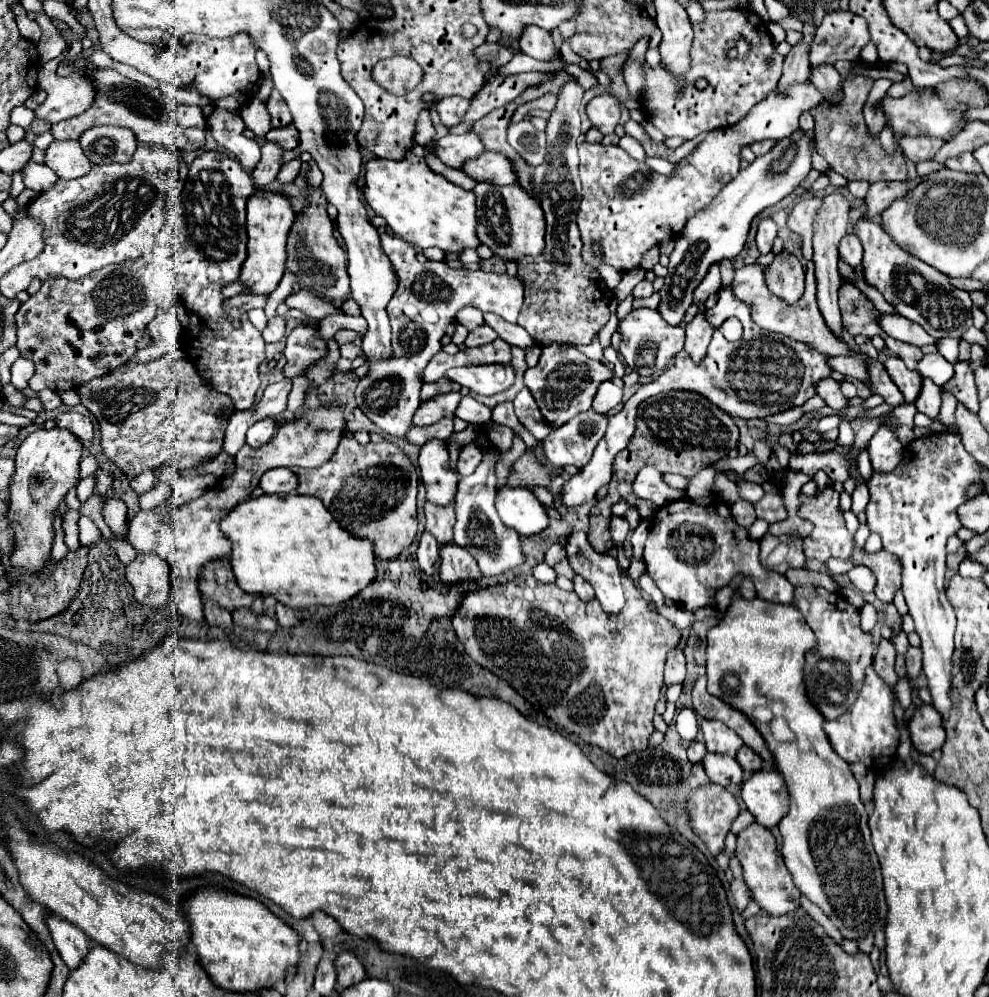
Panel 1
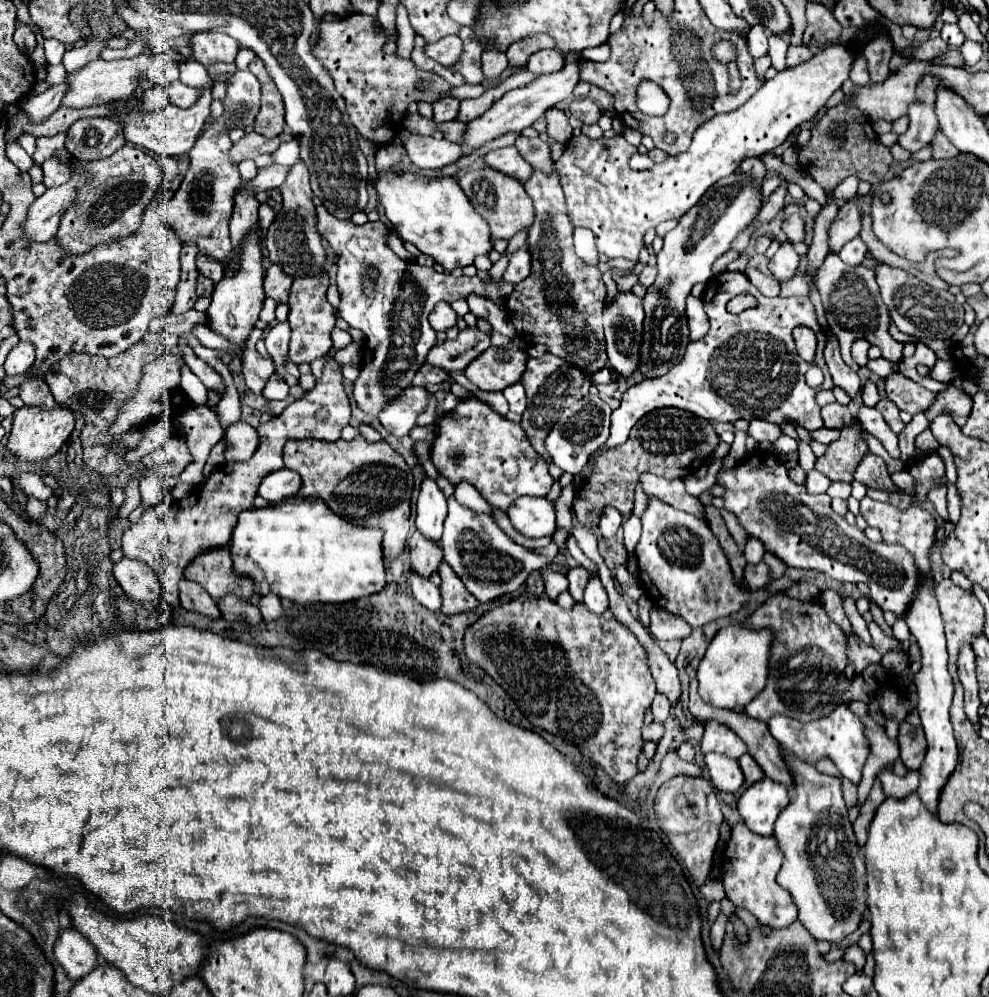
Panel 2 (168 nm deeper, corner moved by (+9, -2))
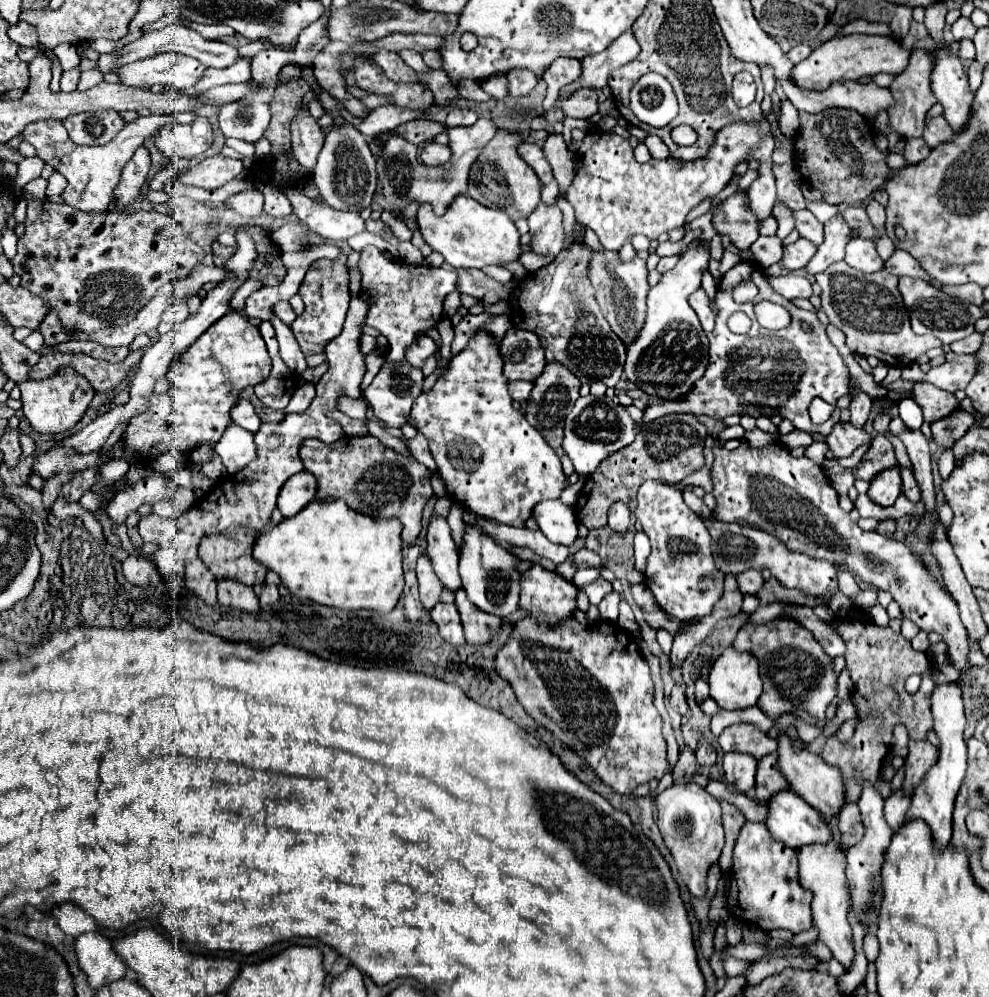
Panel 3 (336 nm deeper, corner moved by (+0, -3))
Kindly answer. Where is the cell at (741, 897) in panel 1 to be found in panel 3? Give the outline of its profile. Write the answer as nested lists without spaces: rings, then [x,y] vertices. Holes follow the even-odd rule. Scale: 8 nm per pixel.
[[[727,959],[727,961],[725,961],[725,971],[727,971],[729,977],[743,975],[743,973],[745,973],[745,961],[739,961],[739,959]]]

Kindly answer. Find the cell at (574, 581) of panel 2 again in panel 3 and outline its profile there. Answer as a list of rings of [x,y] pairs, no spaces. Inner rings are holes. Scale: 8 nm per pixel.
[[[597,579],[595,583],[587,585],[583,591],[589,595],[591,605],[599,605],[599,603],[603,601],[603,597],[605,597],[607,593],[611,593],[611,591],[613,591],[613,587],[611,587],[611,583],[609,583],[609,581],[605,581],[605,579]]]

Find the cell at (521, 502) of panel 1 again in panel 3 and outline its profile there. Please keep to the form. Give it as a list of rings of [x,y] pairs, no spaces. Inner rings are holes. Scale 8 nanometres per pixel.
[[[559,499],[541,501],[533,509],[533,517],[539,523],[543,535],[557,545],[573,545],[577,539],[577,519],[575,509],[563,505]]]

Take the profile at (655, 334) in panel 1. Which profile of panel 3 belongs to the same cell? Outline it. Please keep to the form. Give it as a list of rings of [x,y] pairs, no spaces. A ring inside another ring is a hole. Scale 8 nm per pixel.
[[[595,251],[589,261],[589,279],[591,285],[595,287],[597,303],[603,311],[603,317],[611,325],[611,329],[619,335],[619,339],[625,345],[631,345],[637,333],[643,327],[645,321],[645,311],[647,311],[647,265],[645,259],[631,259],[631,261],[621,261],[617,251]]]

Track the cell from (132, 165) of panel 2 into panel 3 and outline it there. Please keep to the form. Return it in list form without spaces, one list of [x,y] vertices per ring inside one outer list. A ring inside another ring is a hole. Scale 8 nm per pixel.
[[[139,147],[121,171],[121,181],[115,189],[115,201],[109,205],[109,211],[123,209],[121,205],[129,205],[141,195],[141,189],[147,181],[149,167],[151,167],[149,151],[147,147]]]

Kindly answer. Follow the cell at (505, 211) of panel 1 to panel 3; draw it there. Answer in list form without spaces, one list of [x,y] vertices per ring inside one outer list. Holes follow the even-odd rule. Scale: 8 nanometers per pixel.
[[[499,127],[497,135],[483,147],[479,159],[471,165],[469,173],[469,197],[479,201],[485,207],[503,207],[503,211],[511,217],[511,221],[525,219],[531,215],[531,211],[539,205],[541,201],[541,183],[531,171],[531,167],[517,155],[517,147],[523,143],[521,133],[509,131],[505,127]]]

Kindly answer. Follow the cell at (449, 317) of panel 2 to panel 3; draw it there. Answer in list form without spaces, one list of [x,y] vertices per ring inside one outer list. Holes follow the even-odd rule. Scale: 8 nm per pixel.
[[[451,291],[445,299],[445,315],[451,317],[453,313],[457,313],[457,309],[461,307],[461,301],[459,301],[459,291]]]

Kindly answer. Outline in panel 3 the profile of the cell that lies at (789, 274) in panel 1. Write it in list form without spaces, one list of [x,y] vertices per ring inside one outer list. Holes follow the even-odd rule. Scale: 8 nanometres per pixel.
[[[797,239],[791,245],[785,245],[785,253],[783,253],[783,267],[789,271],[795,269],[803,269],[809,259],[815,255],[815,245],[807,239]]]

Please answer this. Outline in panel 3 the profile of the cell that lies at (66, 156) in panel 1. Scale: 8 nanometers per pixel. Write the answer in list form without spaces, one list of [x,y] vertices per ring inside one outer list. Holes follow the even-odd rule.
[[[55,171],[55,173],[49,177],[49,181],[47,181],[47,189],[45,189],[47,199],[61,195],[61,193],[63,193],[63,189],[65,189],[65,185],[67,185],[65,177],[63,177],[61,173],[57,173],[57,171]]]

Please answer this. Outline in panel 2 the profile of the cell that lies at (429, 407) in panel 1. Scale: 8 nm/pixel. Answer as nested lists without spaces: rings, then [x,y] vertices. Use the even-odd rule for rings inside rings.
[[[408,386],[394,402],[390,402],[378,416],[382,426],[394,436],[406,436],[414,426],[418,416],[428,408],[430,392],[426,388]]]

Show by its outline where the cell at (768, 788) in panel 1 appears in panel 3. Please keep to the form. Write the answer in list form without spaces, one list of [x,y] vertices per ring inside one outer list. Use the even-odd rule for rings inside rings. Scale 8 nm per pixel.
[[[781,791],[767,803],[767,827],[771,835],[791,849],[805,845],[825,845],[831,841],[831,829],[815,807],[807,805],[793,791]]]

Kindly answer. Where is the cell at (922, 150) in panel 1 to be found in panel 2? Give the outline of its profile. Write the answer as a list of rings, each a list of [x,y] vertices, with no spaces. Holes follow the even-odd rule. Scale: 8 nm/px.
[[[924,76],[922,84],[918,86],[920,102],[912,104],[908,110],[910,126],[904,134],[900,134],[898,144],[908,152],[918,152],[928,146],[938,132],[938,120],[934,114],[934,78]]]

